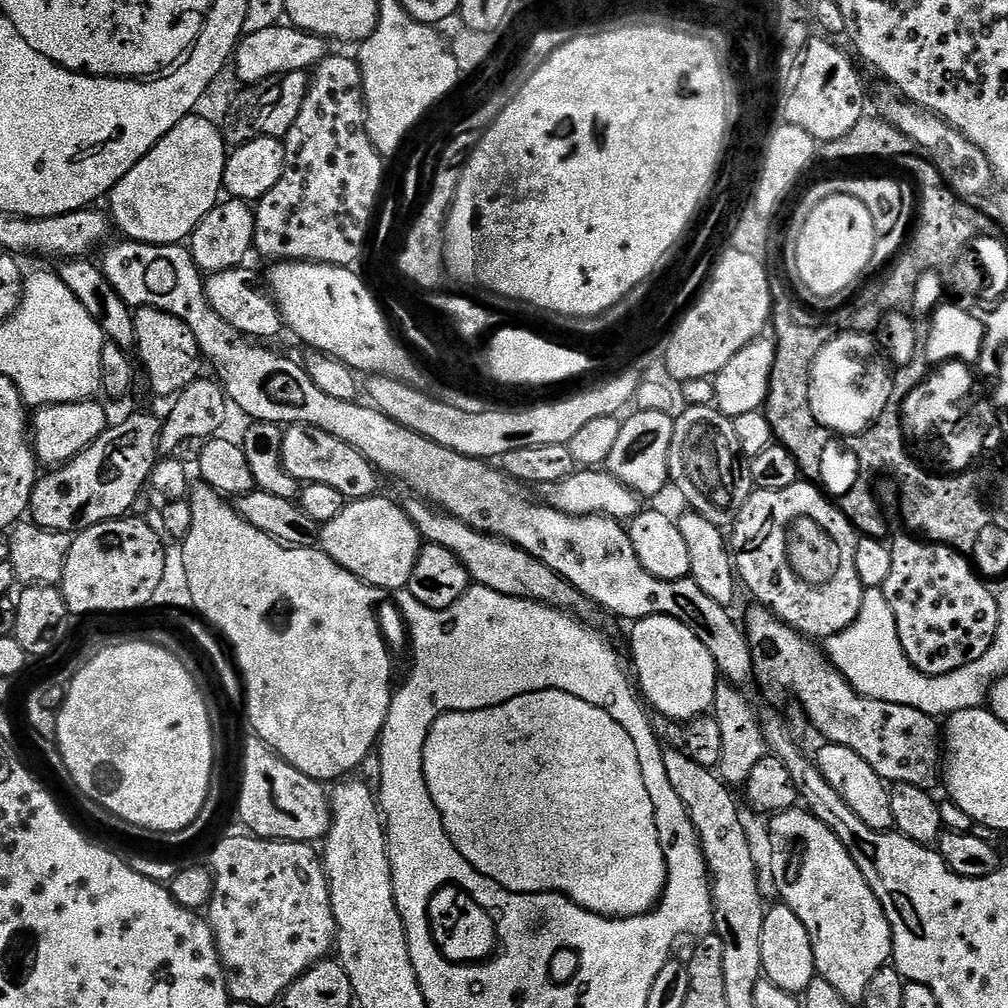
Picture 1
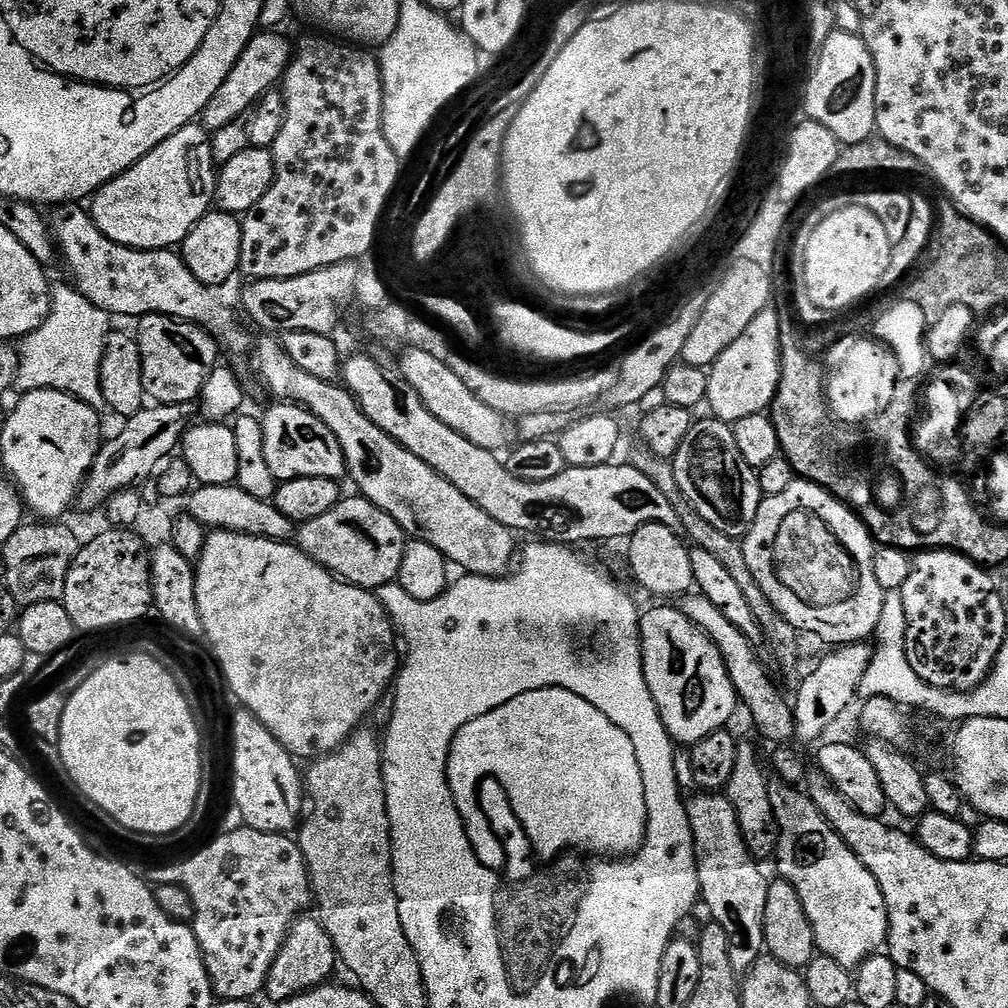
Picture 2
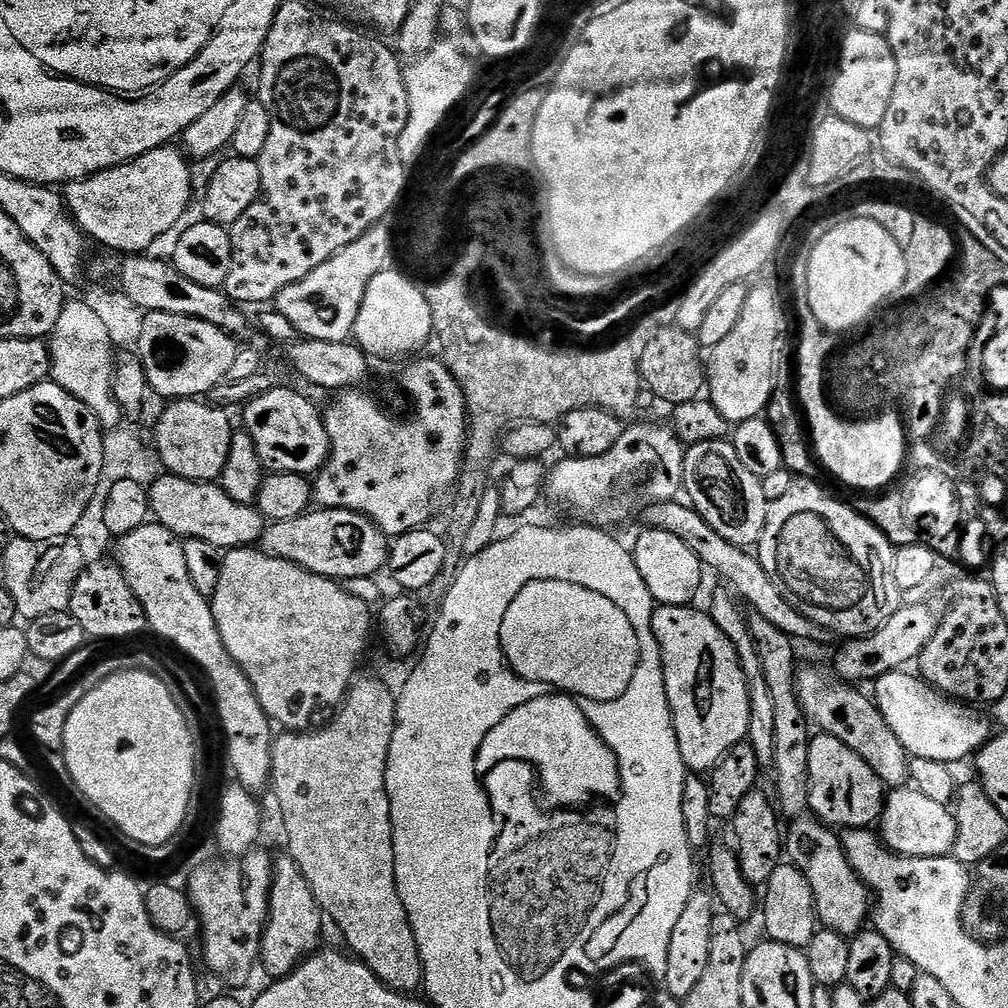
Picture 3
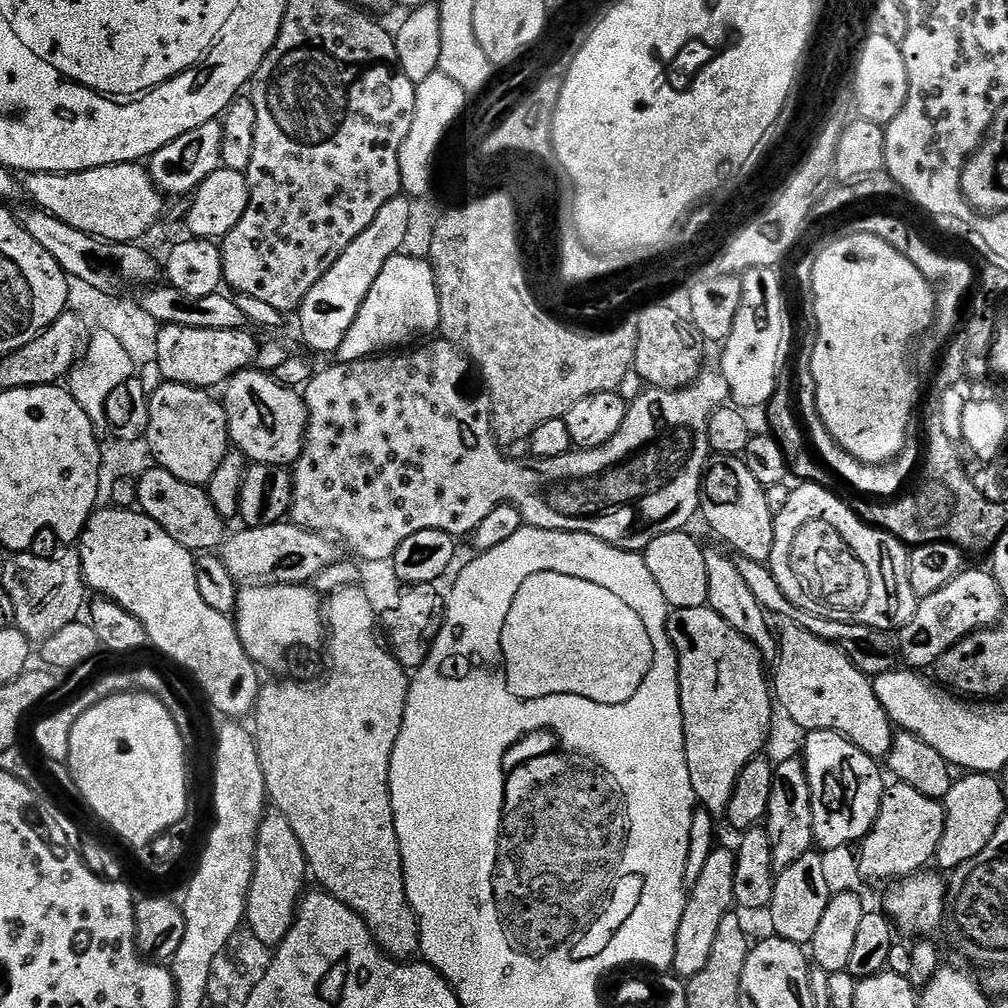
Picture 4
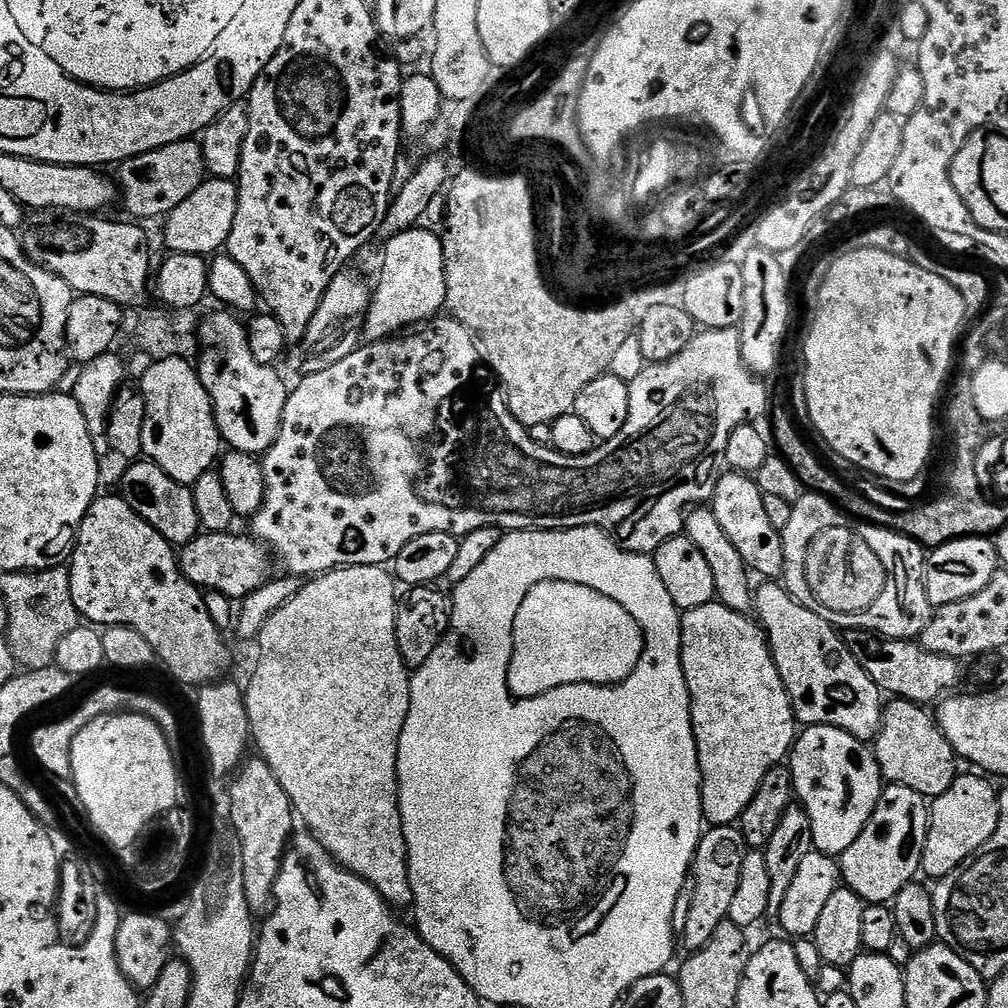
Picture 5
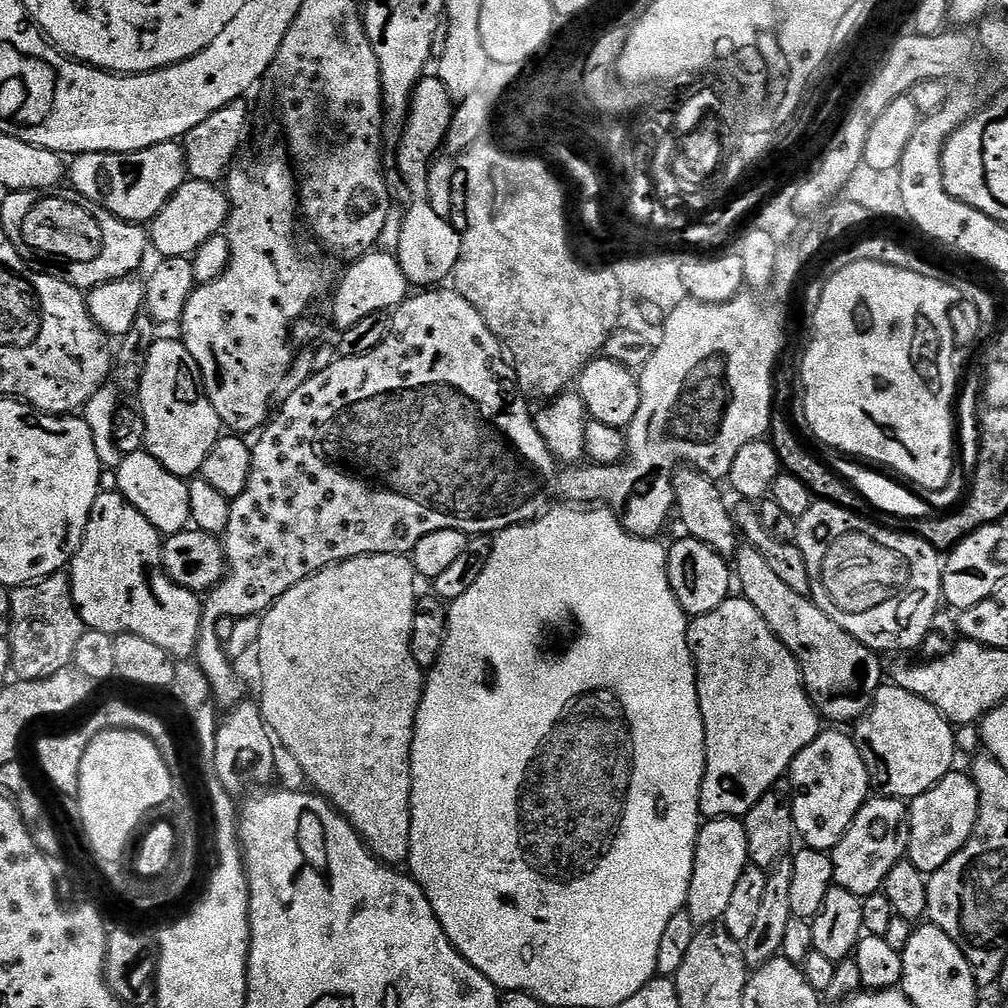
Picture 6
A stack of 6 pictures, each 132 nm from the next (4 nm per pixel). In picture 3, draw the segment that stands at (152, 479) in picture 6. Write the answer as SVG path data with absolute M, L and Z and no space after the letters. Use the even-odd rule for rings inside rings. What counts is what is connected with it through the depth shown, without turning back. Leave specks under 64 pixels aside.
M160 474L147 491L155 523L184 540L205 540L210 542L210 546L231 550L251 548L264 539L266 521L260 509L251 504L234 502L219 483Z

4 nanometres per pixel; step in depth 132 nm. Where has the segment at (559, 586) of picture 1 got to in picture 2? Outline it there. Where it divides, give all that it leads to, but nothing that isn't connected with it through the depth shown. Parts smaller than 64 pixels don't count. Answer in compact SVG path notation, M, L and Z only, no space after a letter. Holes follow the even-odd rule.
M264 334L259 338L261 340L257 344L255 341L250 348L252 368L257 378L276 395L273 397L277 401L307 408L328 427L330 434L338 438L338 446L342 446L344 466L350 480L352 476L356 483L355 491L390 514L405 537L434 546L445 560L458 562L474 576L500 578L513 567L512 555L516 552L517 537L512 529L502 526L502 522L494 522L482 506L470 502L458 486L426 466L418 454L410 454L410 450L394 442L390 434L378 430L378 426L362 414L347 388L336 382L314 378L314 374L306 374L302 366L294 366L294 358L286 354L283 343L275 335Z

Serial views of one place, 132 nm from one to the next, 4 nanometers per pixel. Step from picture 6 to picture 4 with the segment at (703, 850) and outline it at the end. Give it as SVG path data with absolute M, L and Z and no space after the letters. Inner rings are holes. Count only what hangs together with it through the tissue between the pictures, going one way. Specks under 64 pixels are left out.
M716 846L712 850L692 889L684 901L682 922L678 922L678 934L674 938L674 958L671 971L679 979L687 982L705 968L710 958L710 949L714 947L714 938L718 934L718 926L722 918L734 908L734 870L736 854L731 847Z

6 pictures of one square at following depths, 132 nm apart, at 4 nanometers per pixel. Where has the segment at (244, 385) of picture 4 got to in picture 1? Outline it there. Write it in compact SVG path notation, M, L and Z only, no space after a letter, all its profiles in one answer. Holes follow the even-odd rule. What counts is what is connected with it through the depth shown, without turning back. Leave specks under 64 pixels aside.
M293 424L284 428L282 438L282 462L285 470L295 480L304 484L321 484L334 486L345 501L365 500L368 496L377 495L376 479L378 473L372 464L356 448L346 442L326 434L326 430L318 430L314 426Z

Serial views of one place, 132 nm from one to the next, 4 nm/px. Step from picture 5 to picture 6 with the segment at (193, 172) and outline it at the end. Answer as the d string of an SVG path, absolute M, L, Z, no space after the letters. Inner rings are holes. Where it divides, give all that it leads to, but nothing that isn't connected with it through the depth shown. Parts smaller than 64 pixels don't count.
M179 143L159 144L137 152L91 152L70 164L70 184L80 196L90 198L110 214L129 222L150 222L184 184L188 168Z

